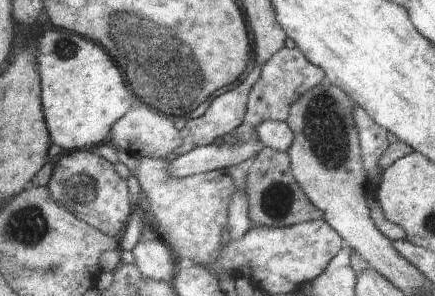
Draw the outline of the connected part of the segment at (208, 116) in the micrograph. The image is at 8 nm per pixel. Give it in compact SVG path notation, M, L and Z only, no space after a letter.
M256 63L255 66L253 66L253 70L247 74L247 78L245 78L241 84L237 84L235 88L228 92L219 94L219 96L211 102L205 114L194 119L187 117L184 128L179 131L182 138L181 146L178 146L174 150L173 156L185 154L196 146L210 145L212 142L215 142L219 136L229 134L229 132L232 134L233 130L244 121L249 93L253 85L259 80L261 67L261 64Z

